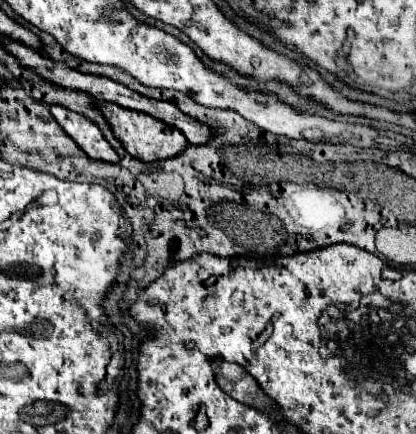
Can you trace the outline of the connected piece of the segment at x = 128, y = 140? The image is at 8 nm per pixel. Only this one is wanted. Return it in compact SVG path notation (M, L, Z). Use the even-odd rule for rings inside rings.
M97 101L93 103L105 117L105 121L109 123L115 139L119 139L125 147L125 151L145 163L151 161L161 161L161 159L169 159L175 157L177 153L181 153L187 147L187 139L181 135L181 131L177 131L175 127L169 127L167 123L161 123L159 119L153 119L151 115L145 115L141 111L127 111L115 103L107 103L107 101Z

